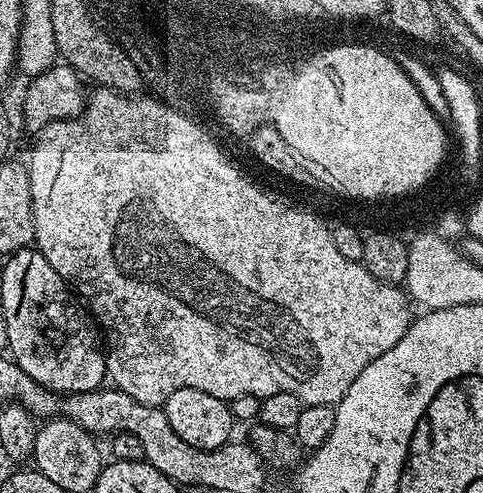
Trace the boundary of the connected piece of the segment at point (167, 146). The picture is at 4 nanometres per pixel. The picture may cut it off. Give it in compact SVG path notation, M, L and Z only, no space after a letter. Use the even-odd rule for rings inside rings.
M102 88L92 89L89 97L86 99L83 110L76 118L65 118L60 122L50 122L44 126L42 130L34 135L35 147L31 150L31 162L26 163L29 172L29 192L31 193L31 211L33 212L33 228L35 229L34 245L45 256L45 260L49 260L51 267L62 276L64 282L80 299L91 305L90 313L95 313L94 321L103 325L103 330L107 333L107 342L105 338L105 357L107 360L107 373L114 389L125 392L129 396L133 396L133 400L137 400L146 406L162 407L163 403L169 400L169 396L173 396L173 392L177 392L181 388L197 388L197 392L209 392L209 396L217 396L224 400L230 400L237 396L257 396L264 398L273 392L293 392L293 396L297 396L303 402L304 406L312 406L313 404L329 404L335 406L345 396L345 392L349 392L349 384L353 384L353 380L357 380L357 376L361 376L361 372L373 360L377 360L377 356L385 356L385 352L389 352L389 348L393 348L393 344L397 344L397 340L401 340L401 336L405 336L405 332L410 328L413 321L412 307L409 305L409 299L400 287L393 284L385 284L381 280L377 280L364 268L362 262L354 262L353 260L345 260L345 256L341 256L341 252L337 252L337 248L333 245L333 236L331 235L331 226L323 223L321 219L315 215L310 209L302 209L298 213L284 209L275 202L269 201L269 196L258 185L256 187L233 163L227 159L228 151L224 149L218 141L214 142L193 119L190 113L184 112L182 109L174 110L174 105L168 104L166 101L160 100L155 96L149 98L139 98L140 96L132 96L129 94L120 94L118 90L105 90Z

